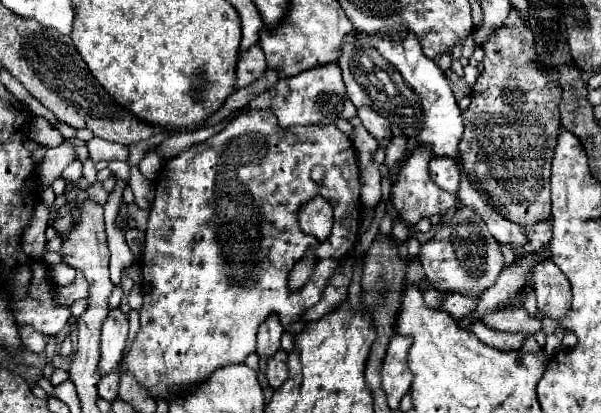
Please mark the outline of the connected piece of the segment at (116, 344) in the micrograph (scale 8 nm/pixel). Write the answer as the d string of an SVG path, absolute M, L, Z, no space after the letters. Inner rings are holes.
M112 310L102 324L98 374L106 376L118 368L128 338L128 316L122 310Z

